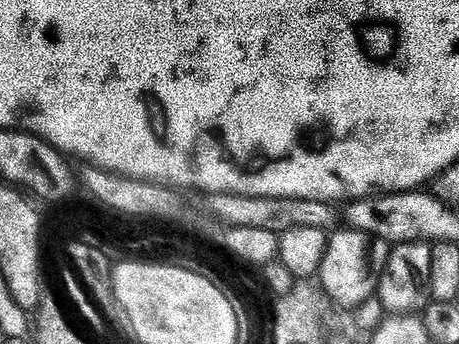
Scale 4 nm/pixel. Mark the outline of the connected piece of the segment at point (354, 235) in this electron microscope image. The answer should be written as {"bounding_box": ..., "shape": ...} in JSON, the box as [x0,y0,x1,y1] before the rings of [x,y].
{"bounding_box":[318,227,389,311],"shape":[[[344,227],[333,232],[329,236],[328,251],[318,274],[318,285],[324,297],[333,306],[341,305],[350,311],[356,311],[367,300],[375,298],[380,274],[388,266],[389,252],[389,246],[385,242],[373,240],[368,234],[360,233],[357,229]]]}

